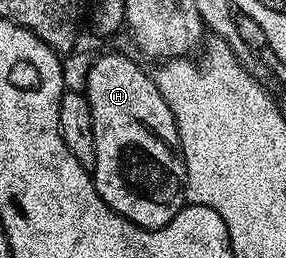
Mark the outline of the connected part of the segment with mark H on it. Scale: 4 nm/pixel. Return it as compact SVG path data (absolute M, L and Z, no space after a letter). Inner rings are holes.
M118 52L95 55L88 70L84 95L94 119L96 162L92 175L100 198L104 198L106 205L116 214L141 228L155 229L172 222L174 215L184 207L186 167L182 164L172 110L168 110L168 102L164 102L153 75L145 72L130 56L121 56Z

